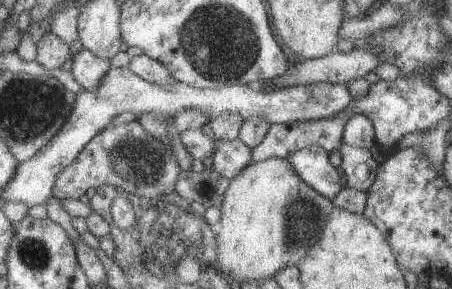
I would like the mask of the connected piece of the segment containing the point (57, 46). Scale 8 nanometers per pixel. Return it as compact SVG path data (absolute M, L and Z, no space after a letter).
M51 31L43 34L37 43L35 59L45 70L63 69L70 65L75 47Z

